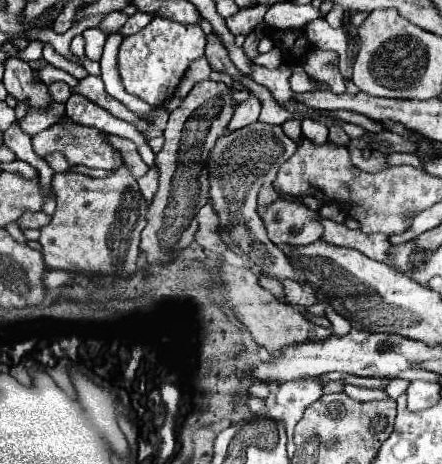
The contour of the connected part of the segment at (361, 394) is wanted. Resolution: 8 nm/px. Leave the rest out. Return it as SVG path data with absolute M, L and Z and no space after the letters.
M345 386L345 392L355 398L355 400L379 400L385 398L387 394L383 390L369 390L369 388L357 388L357 386Z

